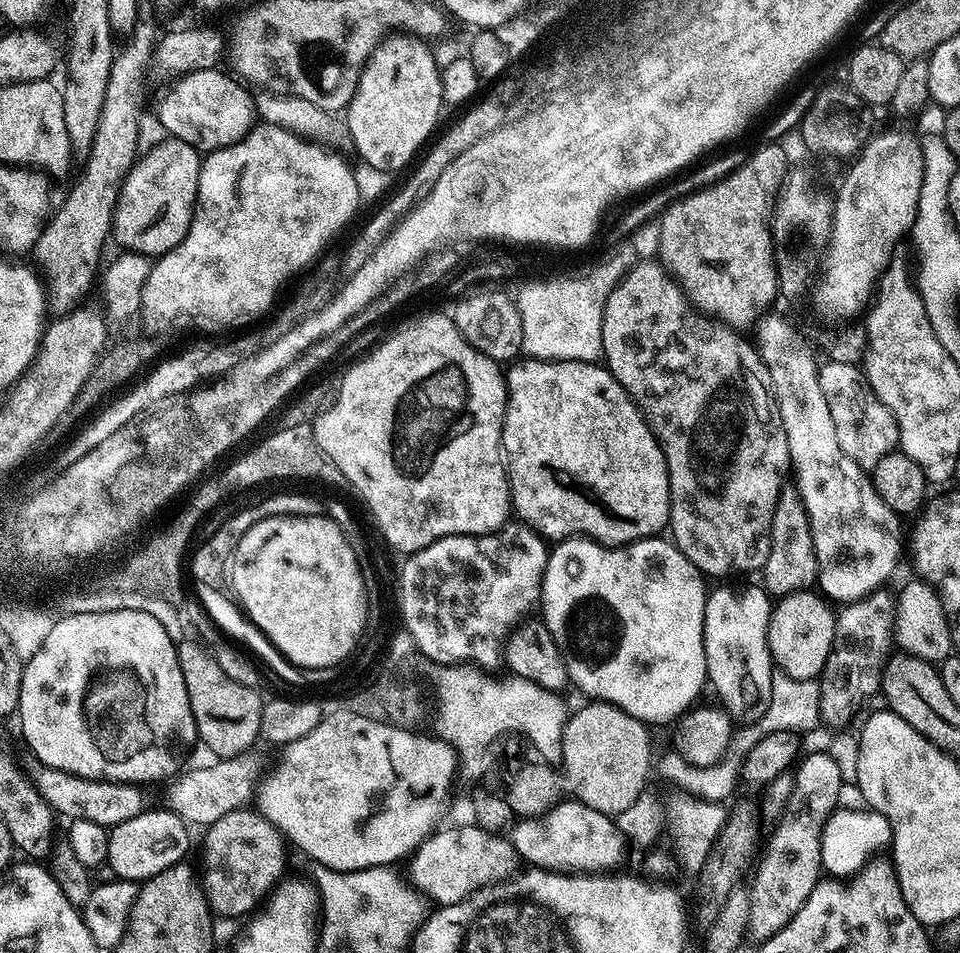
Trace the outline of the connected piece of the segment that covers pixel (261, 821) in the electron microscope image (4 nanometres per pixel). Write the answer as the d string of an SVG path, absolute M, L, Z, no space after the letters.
M248 806L218 818L218 822L207 825L205 832L208 832L204 836L204 864L209 868L208 907L217 917L247 917L285 875L286 841L268 819Z

